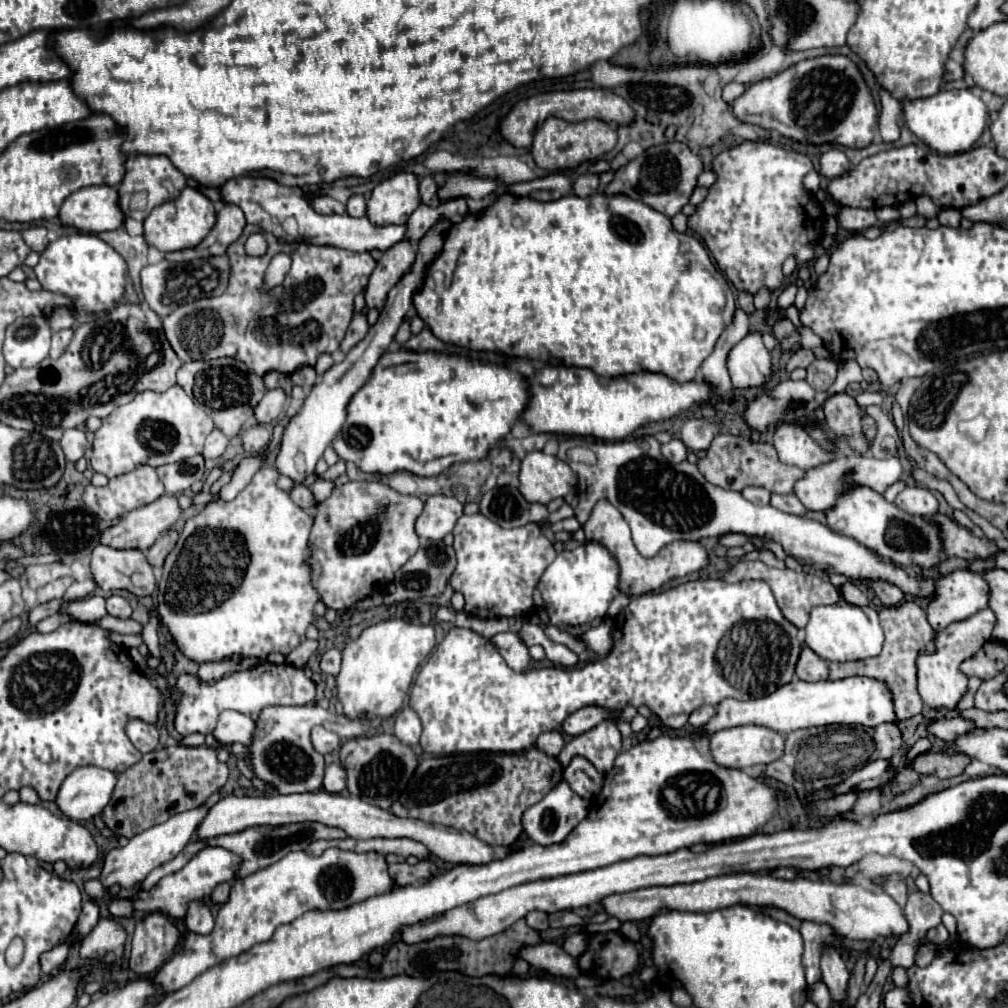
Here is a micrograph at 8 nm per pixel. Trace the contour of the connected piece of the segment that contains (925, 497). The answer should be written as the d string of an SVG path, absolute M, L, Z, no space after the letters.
M922 486L906 488L904 492L900 492L896 496L894 504L898 508L902 508L904 512L920 514L920 516L926 516L926 518L930 518L930 516L934 516L938 512L936 496L928 488L922 488Z

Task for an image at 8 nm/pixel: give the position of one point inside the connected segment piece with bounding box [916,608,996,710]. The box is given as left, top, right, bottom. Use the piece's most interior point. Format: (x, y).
(940, 683)

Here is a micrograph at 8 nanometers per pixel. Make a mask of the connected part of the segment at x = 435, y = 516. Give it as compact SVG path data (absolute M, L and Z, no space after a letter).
M428 496L422 514L416 520L416 534L428 540L442 540L452 532L464 506L454 496Z

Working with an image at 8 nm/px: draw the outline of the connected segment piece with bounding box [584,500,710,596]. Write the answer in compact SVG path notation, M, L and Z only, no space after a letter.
M600 500L594 506L588 522L584 524L584 532L586 532L586 540L602 544L618 560L620 592L624 592L628 596L642 596L648 592L656 592L666 582L670 582L674 578L682 578L692 572L698 572L710 564L710 556L708 556L706 546L700 542L692 542L692 540L676 540L674 544L668 544L666 548L662 548L658 552L658 556L652 556L652 558L640 556L640 552L636 550L636 546L632 542L630 528L628 528L624 516L608 500Z

